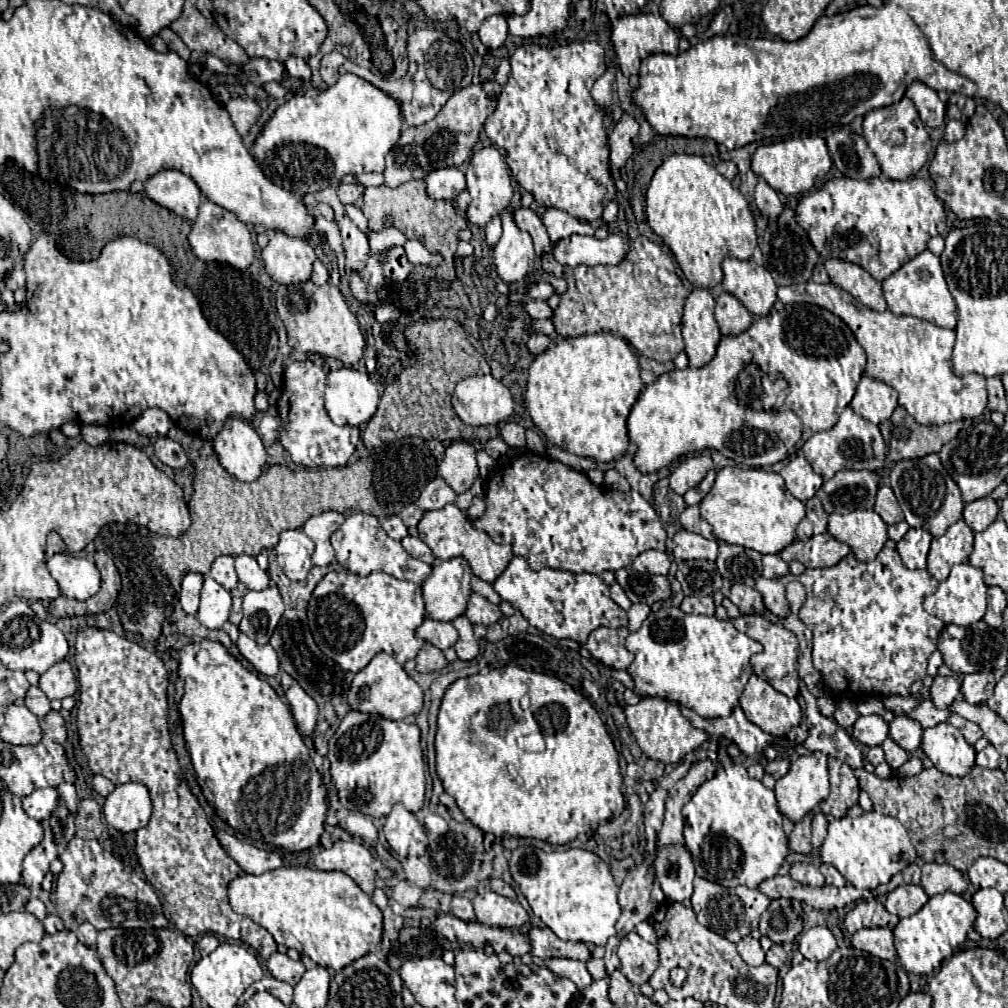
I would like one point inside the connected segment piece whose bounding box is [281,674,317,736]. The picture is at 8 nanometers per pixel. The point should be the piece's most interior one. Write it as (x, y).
(303, 708)

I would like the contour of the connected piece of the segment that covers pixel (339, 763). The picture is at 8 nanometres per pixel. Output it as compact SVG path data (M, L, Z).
M349 712L329 740L327 758L331 762L331 780L337 786L343 808L363 812L371 818L387 816L397 802L413 814L421 810L425 796L425 762L419 728L415 724Z

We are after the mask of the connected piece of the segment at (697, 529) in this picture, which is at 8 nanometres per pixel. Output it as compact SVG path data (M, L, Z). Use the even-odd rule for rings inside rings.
M687 506L681 516L679 516L679 522L681 526L687 530L687 532L695 532L695 534L701 534L703 538L713 538L713 532L711 532L711 526L701 518L699 514L699 506Z

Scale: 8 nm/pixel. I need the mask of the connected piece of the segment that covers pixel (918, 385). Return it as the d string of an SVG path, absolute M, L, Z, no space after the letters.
M805 282L799 286L785 286L777 290L777 298L783 304L817 304L839 316L855 334L857 342L867 354L865 374L889 384L899 394L899 404L919 422L941 426L955 420L977 418L987 405L985 376L967 374L955 376L951 368L951 350L955 344L955 332L939 328L913 316L895 316L893 312L873 312L863 308L861 312L849 300L853 298L845 290L829 284Z

